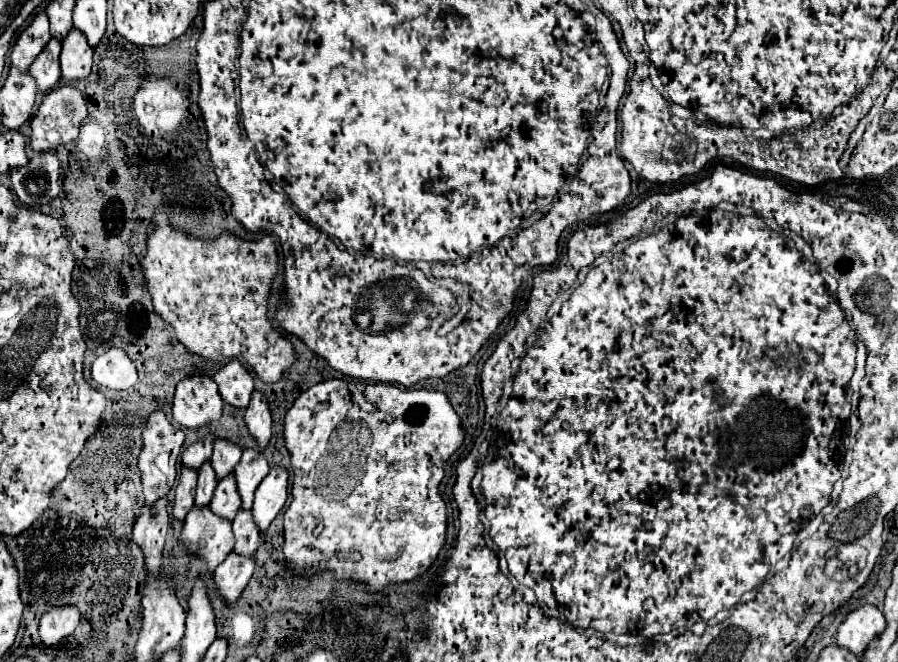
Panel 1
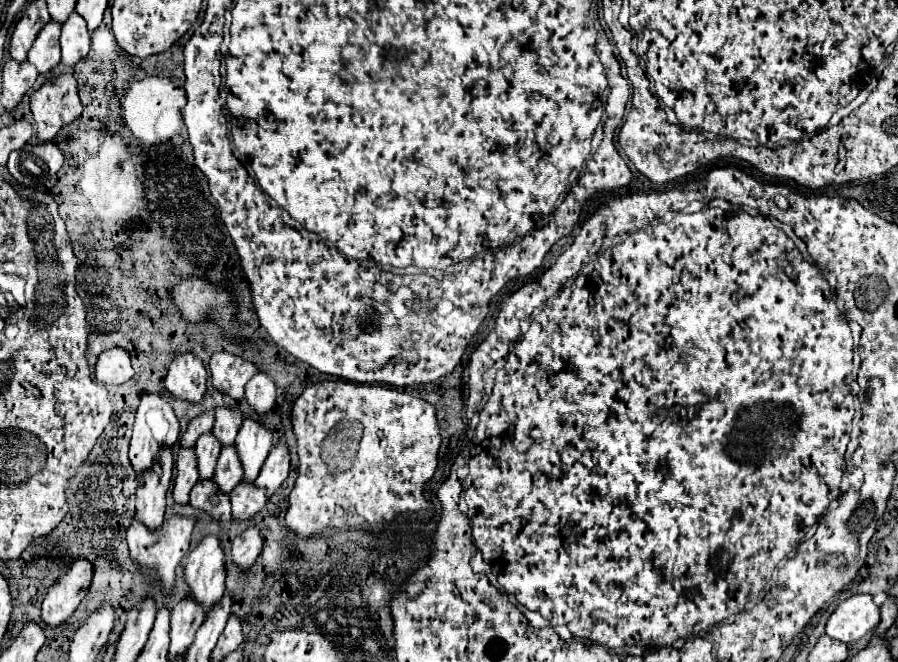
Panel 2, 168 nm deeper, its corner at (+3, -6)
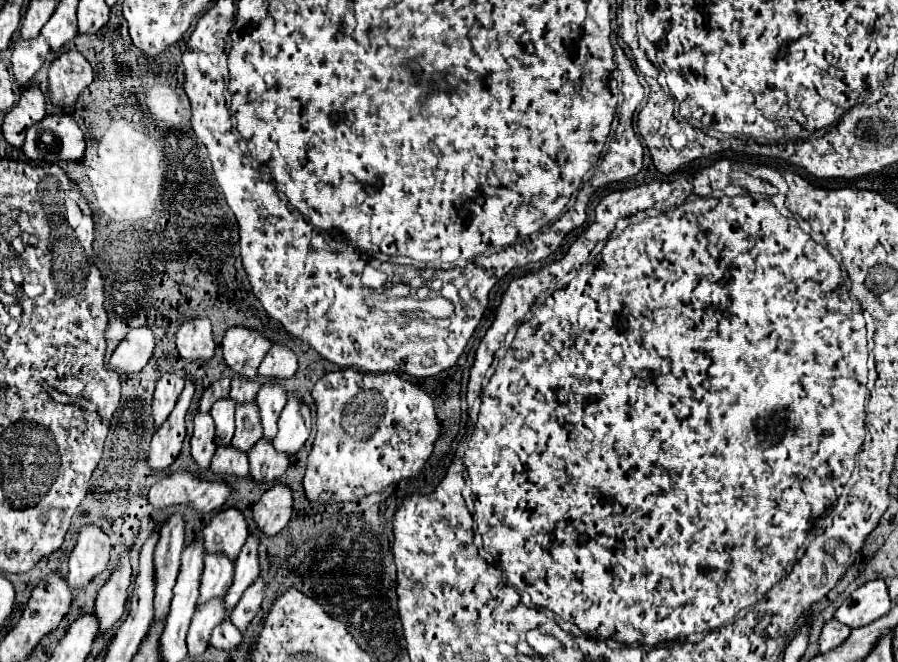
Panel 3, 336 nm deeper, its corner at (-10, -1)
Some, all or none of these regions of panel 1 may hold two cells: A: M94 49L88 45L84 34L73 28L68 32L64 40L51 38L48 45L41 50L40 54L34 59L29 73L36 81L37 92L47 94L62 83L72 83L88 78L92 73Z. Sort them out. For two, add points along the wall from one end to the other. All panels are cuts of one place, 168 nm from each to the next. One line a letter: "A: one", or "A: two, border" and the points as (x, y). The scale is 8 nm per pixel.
A: two, border (61, 41), (58, 61), (60, 80), (62, 82)

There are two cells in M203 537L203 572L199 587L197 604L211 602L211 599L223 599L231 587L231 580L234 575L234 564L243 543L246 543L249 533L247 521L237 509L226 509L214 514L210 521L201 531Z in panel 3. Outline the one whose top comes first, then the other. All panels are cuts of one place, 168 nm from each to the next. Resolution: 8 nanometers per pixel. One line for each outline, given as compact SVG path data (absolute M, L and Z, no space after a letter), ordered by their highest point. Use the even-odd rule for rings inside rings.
M237 509L214 514L201 531L203 552L220 554L227 562L236 562L249 533L247 521Z
M204 554L203 572L197 604L223 599L231 587L234 575L233 562L227 562L220 554Z

